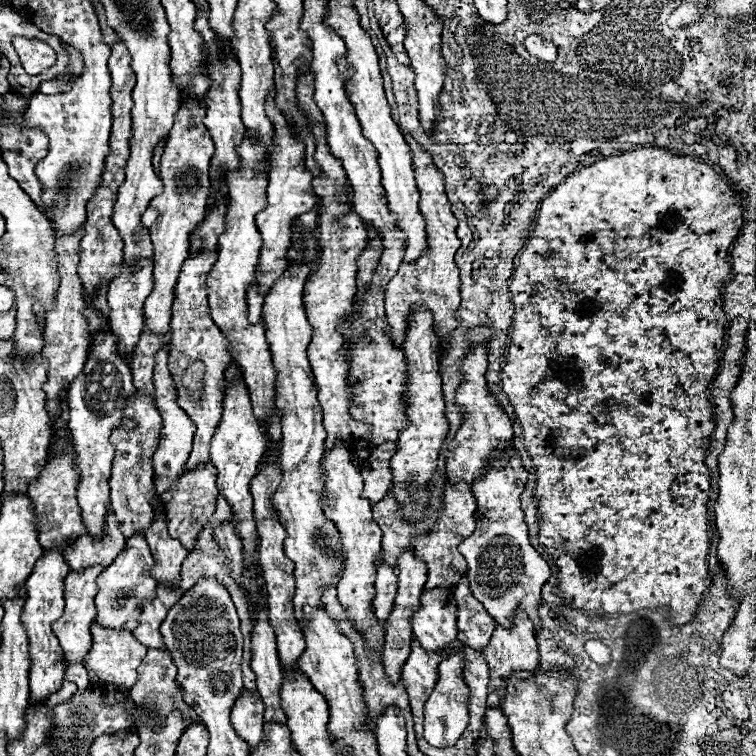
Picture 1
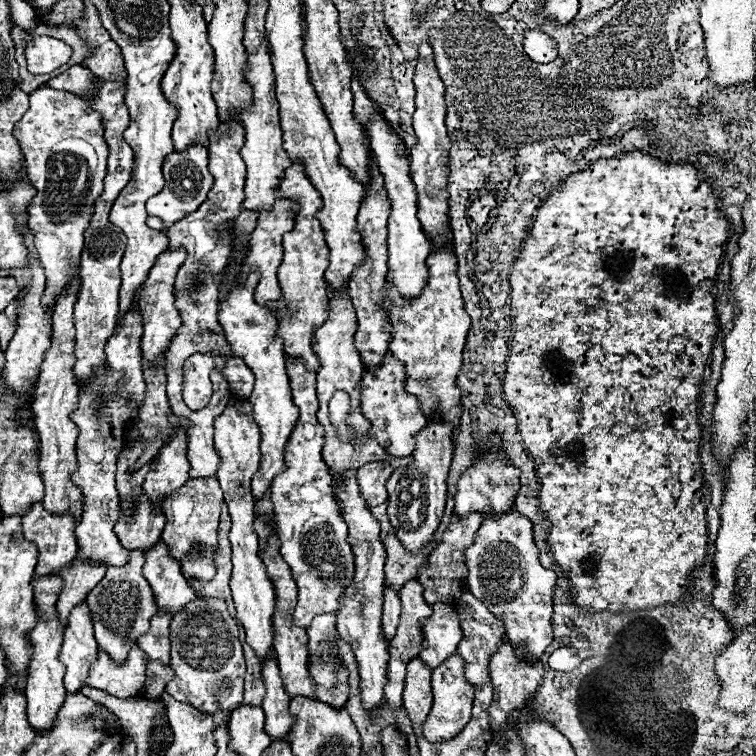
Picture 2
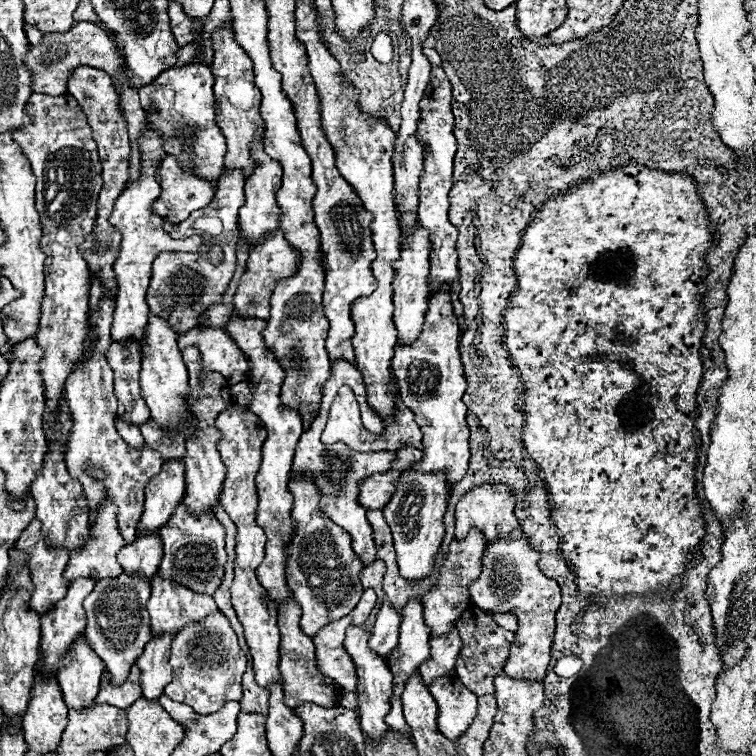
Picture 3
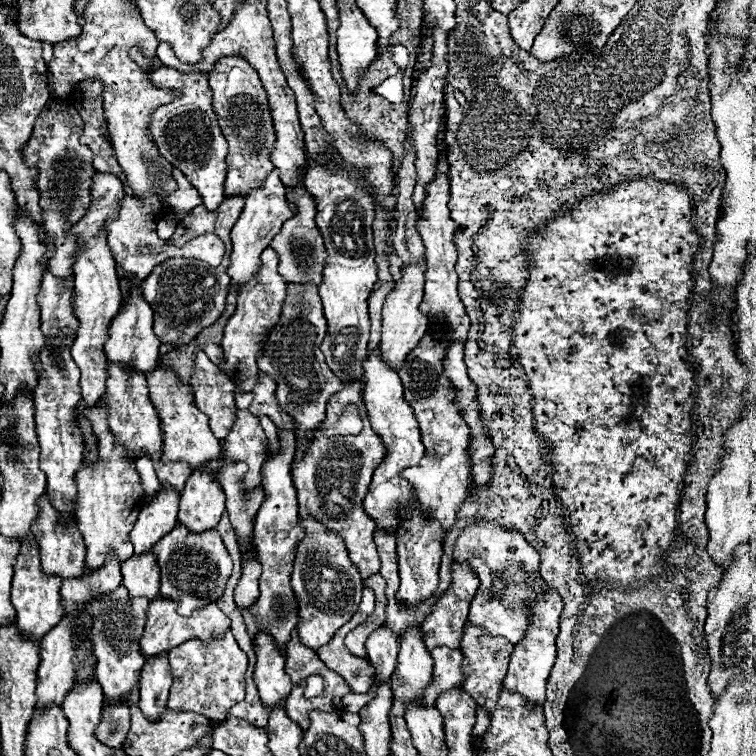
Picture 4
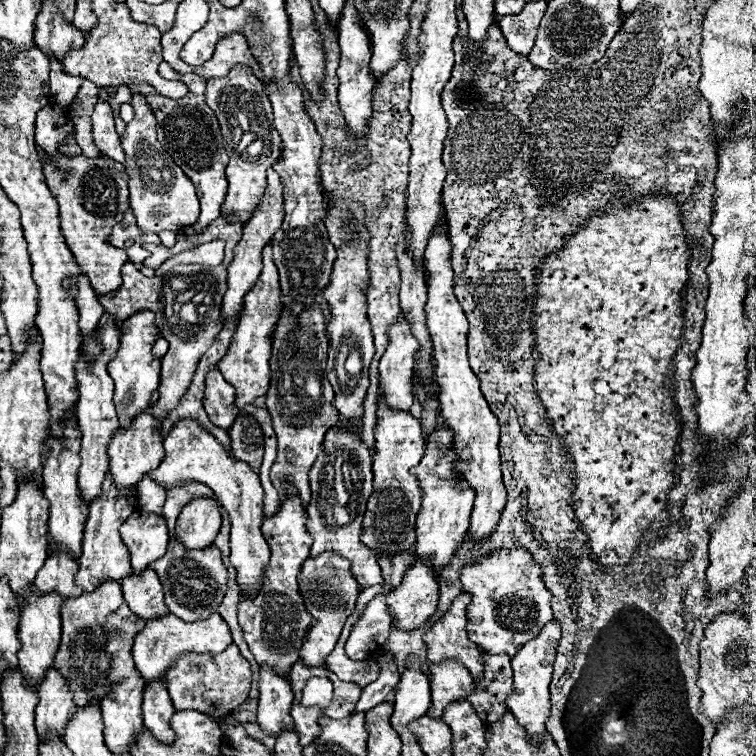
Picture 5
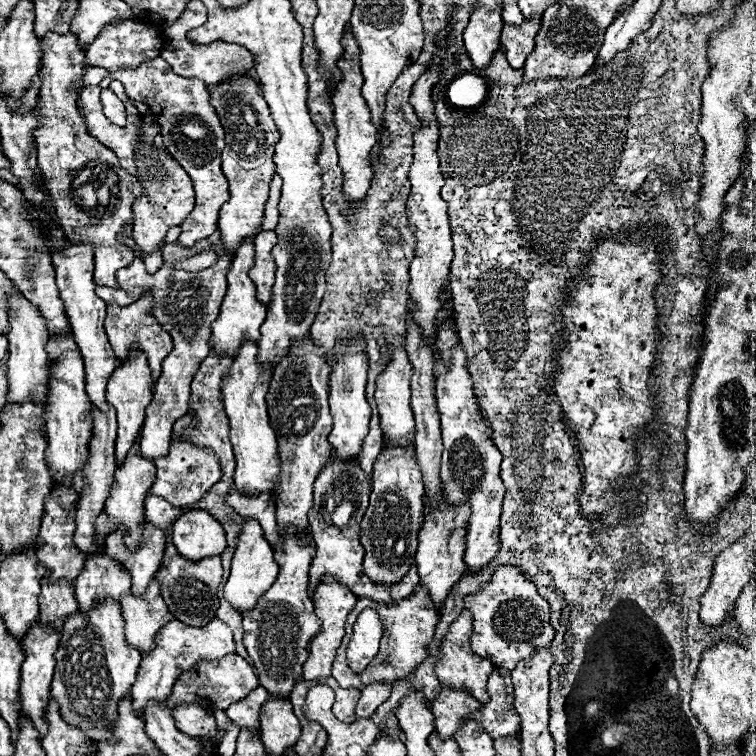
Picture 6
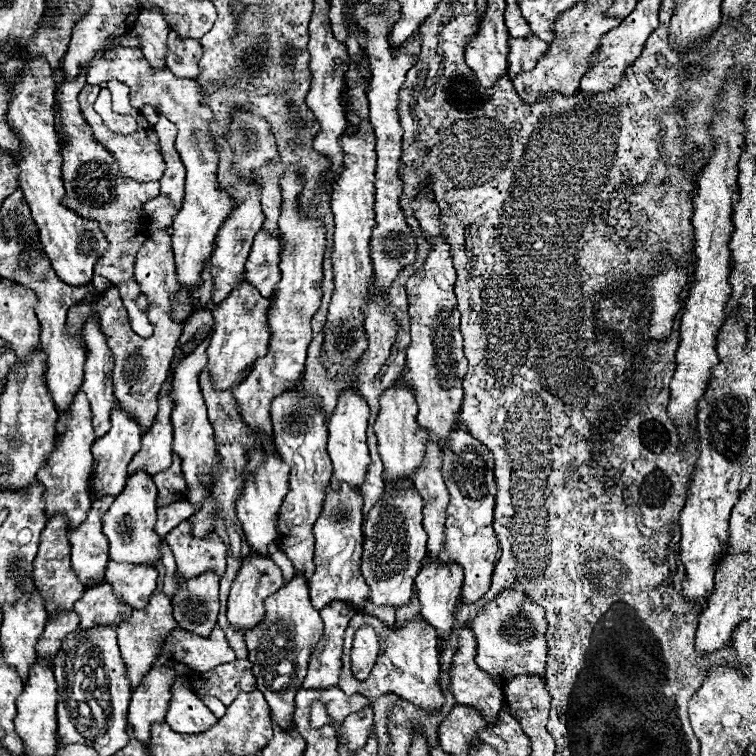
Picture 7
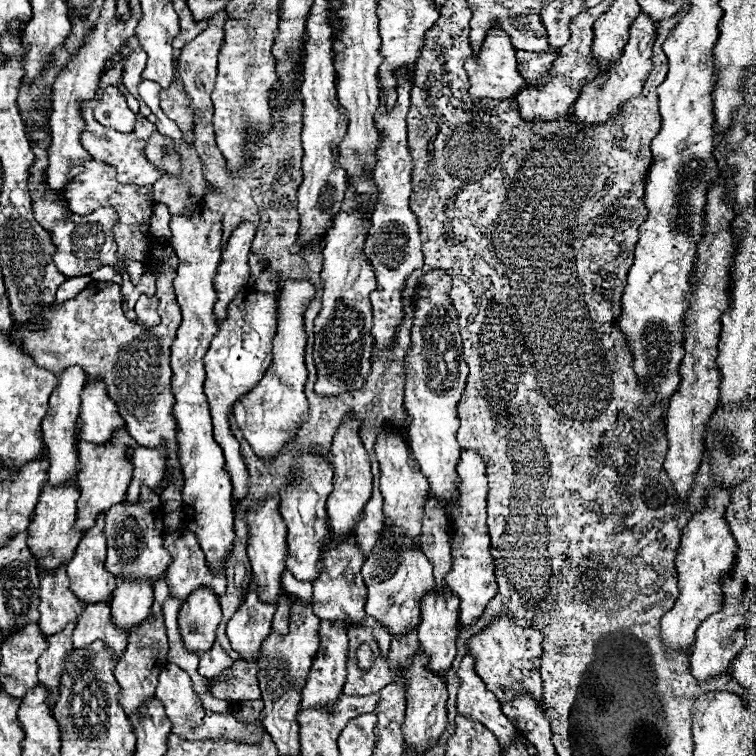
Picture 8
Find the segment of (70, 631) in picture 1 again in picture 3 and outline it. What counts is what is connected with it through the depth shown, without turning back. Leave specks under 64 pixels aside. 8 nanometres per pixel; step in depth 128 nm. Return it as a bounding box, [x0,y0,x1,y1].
[58,636,104,710]

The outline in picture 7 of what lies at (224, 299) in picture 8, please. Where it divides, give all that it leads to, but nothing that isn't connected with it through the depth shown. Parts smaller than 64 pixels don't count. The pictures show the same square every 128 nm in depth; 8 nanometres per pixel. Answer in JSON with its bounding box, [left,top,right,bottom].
[210,180,264,306]

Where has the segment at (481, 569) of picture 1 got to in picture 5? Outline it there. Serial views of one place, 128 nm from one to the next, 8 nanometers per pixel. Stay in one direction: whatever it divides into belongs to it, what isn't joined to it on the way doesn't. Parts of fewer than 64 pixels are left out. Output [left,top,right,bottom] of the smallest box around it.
[508,622,560,744]

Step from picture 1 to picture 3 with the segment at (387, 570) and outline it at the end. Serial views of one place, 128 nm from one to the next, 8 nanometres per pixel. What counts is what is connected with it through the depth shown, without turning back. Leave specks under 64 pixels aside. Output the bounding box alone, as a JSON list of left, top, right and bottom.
[368,602,400,658]

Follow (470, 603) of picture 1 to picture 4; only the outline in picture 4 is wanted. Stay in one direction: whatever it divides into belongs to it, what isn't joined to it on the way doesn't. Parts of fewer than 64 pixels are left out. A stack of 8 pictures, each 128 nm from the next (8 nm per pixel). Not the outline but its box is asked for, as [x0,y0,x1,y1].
[462,624,514,714]

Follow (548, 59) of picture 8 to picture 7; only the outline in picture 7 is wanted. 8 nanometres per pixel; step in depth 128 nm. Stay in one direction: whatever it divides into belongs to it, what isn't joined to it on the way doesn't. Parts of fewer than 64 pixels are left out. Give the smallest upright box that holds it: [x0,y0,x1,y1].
[508,36,548,74]

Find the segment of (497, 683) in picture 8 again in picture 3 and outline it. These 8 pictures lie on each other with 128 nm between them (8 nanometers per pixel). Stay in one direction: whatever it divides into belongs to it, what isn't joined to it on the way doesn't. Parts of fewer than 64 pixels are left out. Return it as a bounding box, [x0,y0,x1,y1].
[456,484,520,632]

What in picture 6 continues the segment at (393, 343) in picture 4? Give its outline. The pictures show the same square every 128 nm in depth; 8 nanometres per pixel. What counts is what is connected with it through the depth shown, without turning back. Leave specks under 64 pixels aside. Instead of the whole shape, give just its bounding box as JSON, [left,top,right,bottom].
[376,348,416,448]

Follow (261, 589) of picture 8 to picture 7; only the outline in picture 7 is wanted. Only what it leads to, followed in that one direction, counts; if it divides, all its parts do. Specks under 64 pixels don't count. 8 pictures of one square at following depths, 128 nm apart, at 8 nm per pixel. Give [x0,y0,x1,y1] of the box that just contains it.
[236,436,290,556]

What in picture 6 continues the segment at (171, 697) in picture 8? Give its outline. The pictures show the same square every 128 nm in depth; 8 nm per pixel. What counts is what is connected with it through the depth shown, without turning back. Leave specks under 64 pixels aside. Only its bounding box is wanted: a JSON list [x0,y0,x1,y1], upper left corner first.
[172,704,216,738]

